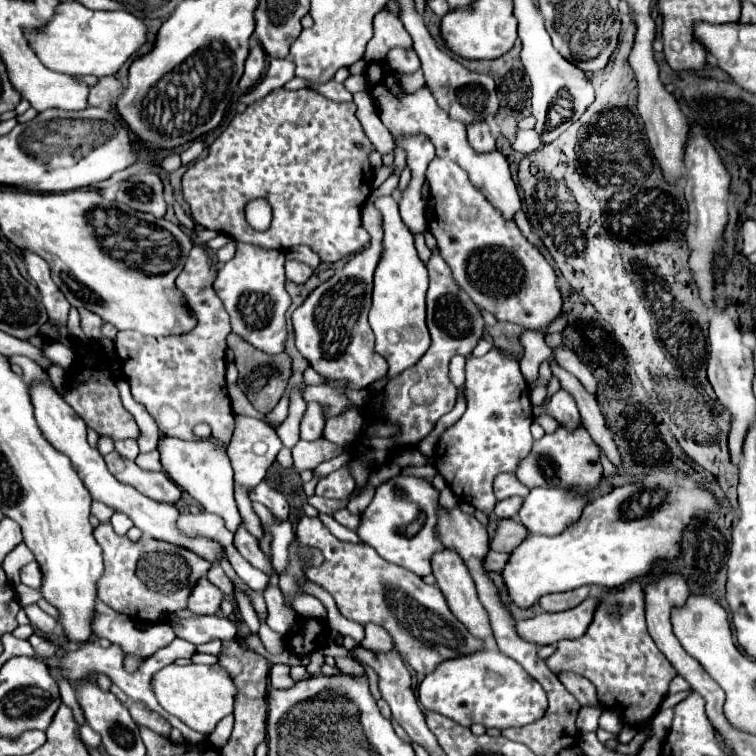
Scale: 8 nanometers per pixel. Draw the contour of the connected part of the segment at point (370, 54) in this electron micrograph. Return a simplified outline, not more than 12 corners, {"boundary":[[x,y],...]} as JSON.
{"boundary":[[388,10],[374,18],[364,60],[382,62],[390,48],[412,48],[404,24]]}

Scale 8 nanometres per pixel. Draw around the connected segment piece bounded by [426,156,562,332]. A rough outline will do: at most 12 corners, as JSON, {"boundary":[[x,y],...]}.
{"boundary":[[436,156],[428,228],[498,322],[562,312],[546,258],[456,162]]}

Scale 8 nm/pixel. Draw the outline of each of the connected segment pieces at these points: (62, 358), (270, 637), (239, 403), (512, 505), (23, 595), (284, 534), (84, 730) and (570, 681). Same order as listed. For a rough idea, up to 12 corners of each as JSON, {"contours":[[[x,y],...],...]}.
{"contours":[[[52,342],[44,346],[52,364],[70,370],[76,362],[74,350],[62,344]],[[260,616],[258,636],[270,654],[282,654],[284,638],[264,624]],[[228,384],[232,408],[236,414],[264,420],[262,412],[254,410],[242,390]],[[520,496],[496,502],[498,518],[514,518],[522,506]],[[16,586],[18,602],[22,608],[42,600],[40,590]],[[252,502],[264,532],[272,536],[272,566],[282,572],[294,526],[274,520],[264,504]],[[88,724],[80,728],[82,742],[96,750],[102,742]],[[568,672],[560,682],[580,706],[600,706],[590,680]]]}

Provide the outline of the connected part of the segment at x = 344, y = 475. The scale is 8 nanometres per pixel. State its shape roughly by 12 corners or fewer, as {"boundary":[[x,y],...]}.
{"boundary":[[350,462],[324,476],[316,494],[324,498],[348,498],[354,490]]}

